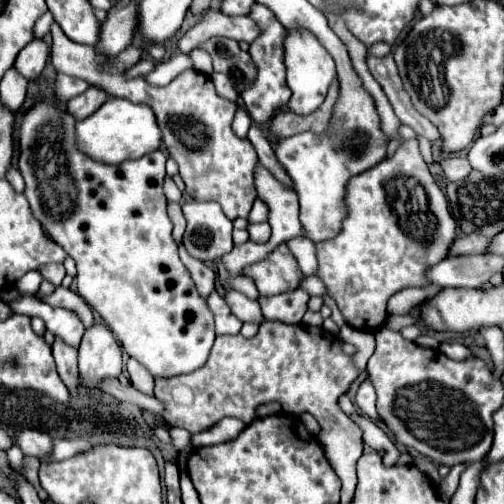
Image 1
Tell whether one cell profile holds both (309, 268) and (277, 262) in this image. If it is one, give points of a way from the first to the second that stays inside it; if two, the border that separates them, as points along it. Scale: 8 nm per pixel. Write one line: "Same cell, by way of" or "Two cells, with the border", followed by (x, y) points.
Two cells, with the border (286, 243), (286, 245), (289, 247), (289, 250), (291, 251), (291, 254), (293, 254), (293, 256), (297, 259), (301, 272), (304, 275)

